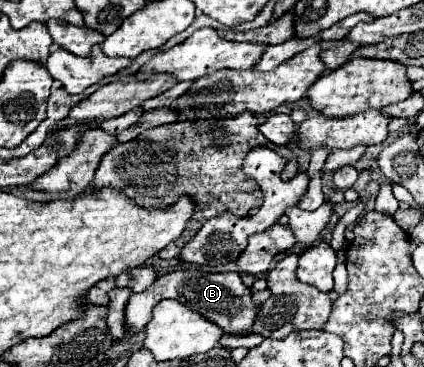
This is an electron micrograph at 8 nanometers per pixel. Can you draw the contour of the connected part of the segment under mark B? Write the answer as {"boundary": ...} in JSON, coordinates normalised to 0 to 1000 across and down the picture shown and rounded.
{"boundary":[[[439,733],[373,755],[344,793],[307,804],[292,847],[292,880],[302,886],[302,896],[311,907],[335,902],[358,869],[358,837],[382,815],[415,815],[439,837],[453,837],[453,847],[467,847],[491,875],[524,891],[528,907],[547,913],[561,913],[566,902],[575,902],[575,891],[594,886],[594,869],[604,869],[604,826],[594,820],[590,787],[571,771],[561,744],[481,744]]]}

